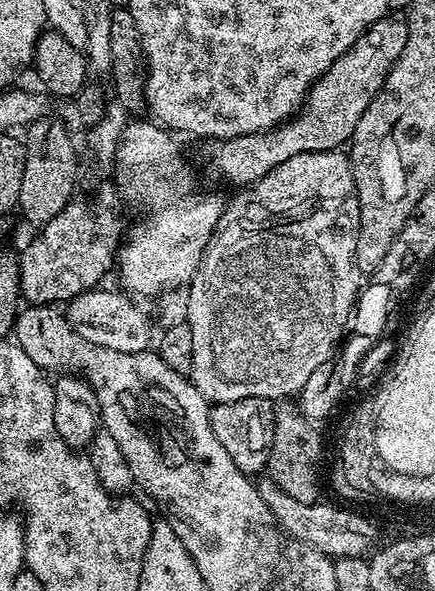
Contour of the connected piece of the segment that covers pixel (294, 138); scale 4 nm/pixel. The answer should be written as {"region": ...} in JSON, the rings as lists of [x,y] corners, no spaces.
{"region":[[[387,17],[376,21],[357,41],[337,59],[330,68],[310,87],[300,110],[291,115],[284,123],[279,123],[272,131],[248,133],[244,137],[219,139],[211,142],[206,151],[206,159],[210,167],[222,179],[235,183],[235,188],[245,189],[263,179],[270,171],[274,171],[284,161],[296,157],[305,151],[336,151],[345,148],[354,135],[356,124],[364,117],[364,109],[380,93],[392,65],[404,53],[404,41],[408,41],[410,32],[407,20],[402,17]]]}

